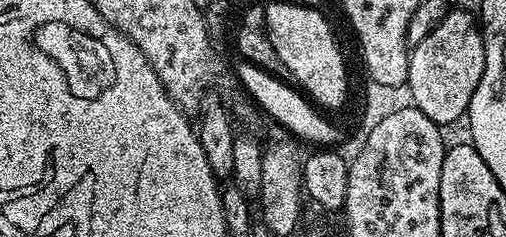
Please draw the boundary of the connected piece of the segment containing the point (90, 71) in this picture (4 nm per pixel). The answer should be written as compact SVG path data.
M56 19L31 23L30 34L25 41L34 53L46 57L50 65L56 66L57 70L61 71L62 77L73 84L67 86L69 94L93 96L105 90L107 80L118 68L114 55L110 49L104 47L104 43L96 41L93 36L87 36L80 26L72 26L72 23L63 23Z

